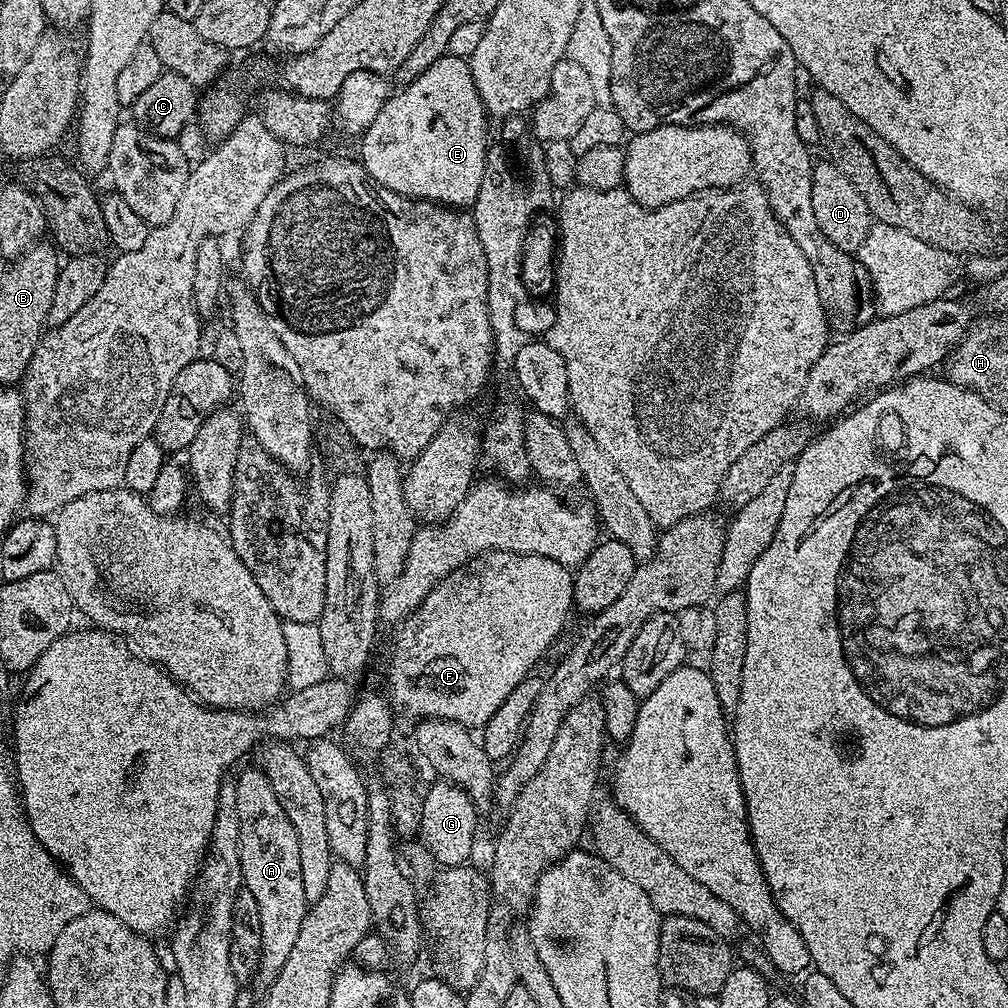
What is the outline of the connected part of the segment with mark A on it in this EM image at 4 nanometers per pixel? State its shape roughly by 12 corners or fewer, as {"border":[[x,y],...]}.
{"border":[[259,767],[234,783],[258,980],[278,978],[310,907],[298,834]]}

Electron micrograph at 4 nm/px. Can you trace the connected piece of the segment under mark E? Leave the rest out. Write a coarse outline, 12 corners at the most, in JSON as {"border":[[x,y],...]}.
{"border":[[445,54],[384,101],[359,163],[381,188],[471,206],[490,118]]}

